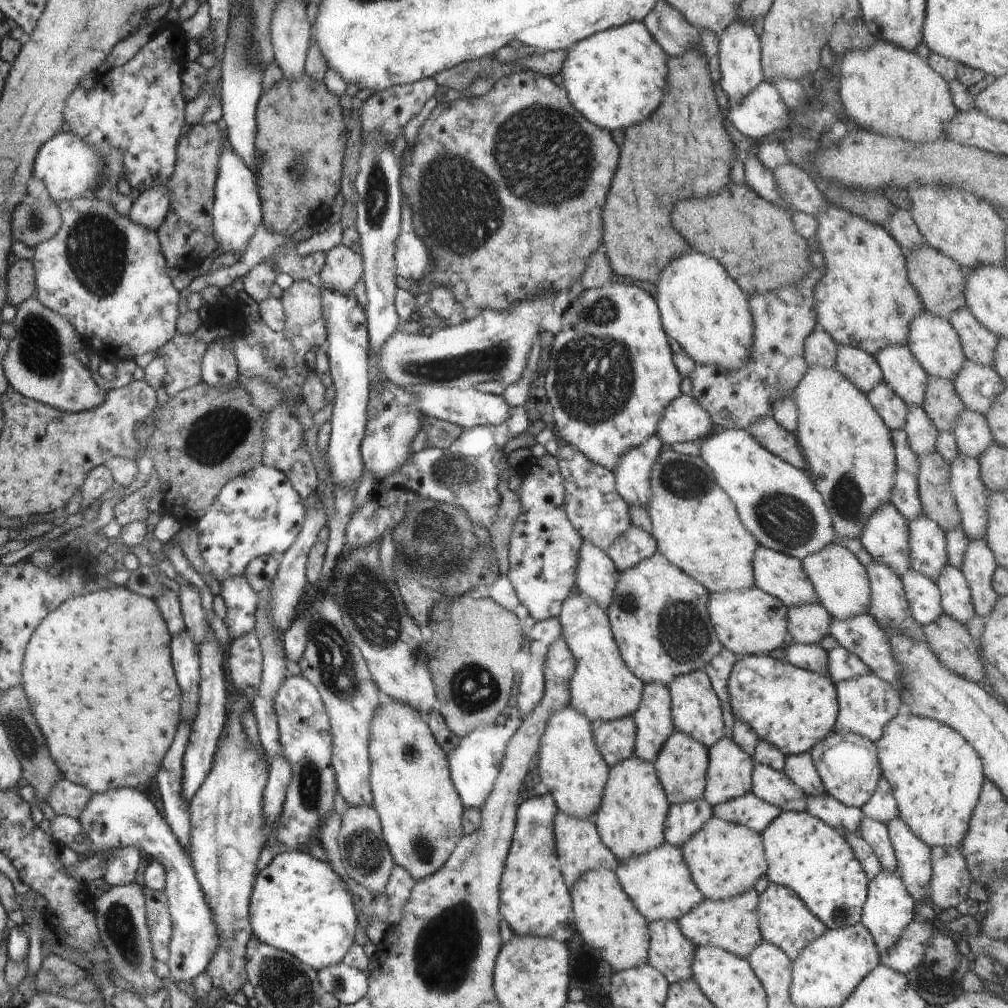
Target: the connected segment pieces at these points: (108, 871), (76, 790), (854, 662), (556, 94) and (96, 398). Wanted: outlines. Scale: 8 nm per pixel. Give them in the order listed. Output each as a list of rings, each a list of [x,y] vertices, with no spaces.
[[[126,847],[107,851],[110,856],[104,856],[104,882],[116,886],[134,883],[140,866],[141,850],[138,847]]]
[[[60,778],[47,798],[47,804],[58,816],[66,815],[78,819],[92,796],[94,793],[87,787]]]
[[[838,645],[828,654],[828,672],[835,683],[844,680],[854,680],[860,676],[870,674],[870,668],[858,658],[858,655],[848,652],[844,647]]]
[[[527,69],[500,78],[482,96],[465,96],[449,102],[438,103],[418,130],[416,142],[404,152],[400,179],[404,200],[412,208],[411,220],[414,232],[426,244],[426,248],[436,264],[427,278],[436,280],[436,284],[439,286],[449,287],[457,301],[461,303],[464,312],[468,314],[483,309],[497,310],[498,312],[510,310],[510,306],[526,300],[526,298],[532,298],[538,292],[546,289],[552,290],[554,294],[558,294],[564,288],[570,290],[576,282],[581,282],[582,274],[584,274],[592,254],[603,249],[604,222],[601,214],[614,173],[618,168],[618,160],[620,160],[618,148],[608,129],[600,128],[586,120],[584,115],[572,106],[565,88],[556,85],[552,77]]]
[[[34,297],[15,309],[16,315],[11,323],[16,336],[9,341],[9,349],[1,365],[9,386],[26,398],[61,411],[88,412],[102,406],[106,402],[104,390],[96,386],[92,374],[74,358],[74,350],[82,343],[71,323],[60,318],[55,311],[48,310]]]

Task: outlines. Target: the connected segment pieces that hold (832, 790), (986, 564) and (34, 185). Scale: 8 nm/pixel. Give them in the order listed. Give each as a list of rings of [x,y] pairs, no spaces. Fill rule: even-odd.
[[[834,731],[816,742],[809,753],[827,794],[834,800],[862,808],[876,792],[881,775],[877,743],[853,732]]]
[[[986,539],[968,541],[961,571],[971,590],[975,615],[983,619],[992,614],[999,597],[992,588],[992,576],[998,567]]]
[[[31,177],[27,194],[15,206],[12,217],[12,234],[16,242],[35,249],[41,242],[48,242],[60,230],[61,214],[59,206],[46,192],[42,180]]]

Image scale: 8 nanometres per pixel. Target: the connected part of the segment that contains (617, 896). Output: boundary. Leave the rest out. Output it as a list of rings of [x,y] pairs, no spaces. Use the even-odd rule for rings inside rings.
[[[600,866],[596,870],[584,874],[574,884],[571,897],[576,930],[588,946],[603,955],[604,962],[608,962],[608,966],[614,973],[638,968],[647,963],[650,944],[648,922],[636,910],[630,897],[622,890],[615,872]]]

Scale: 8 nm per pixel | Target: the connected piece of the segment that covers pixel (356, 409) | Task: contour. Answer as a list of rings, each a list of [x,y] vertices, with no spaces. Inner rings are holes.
[[[319,279],[313,280],[322,294],[322,314],[326,322],[329,344],[325,353],[328,356],[330,376],[336,389],[332,416],[329,419],[331,435],[327,451],[331,480],[336,486],[358,487],[364,470],[361,442],[368,424],[368,396],[371,390],[366,313],[365,309],[356,302],[353,292],[347,295],[340,294],[319,286]]]

